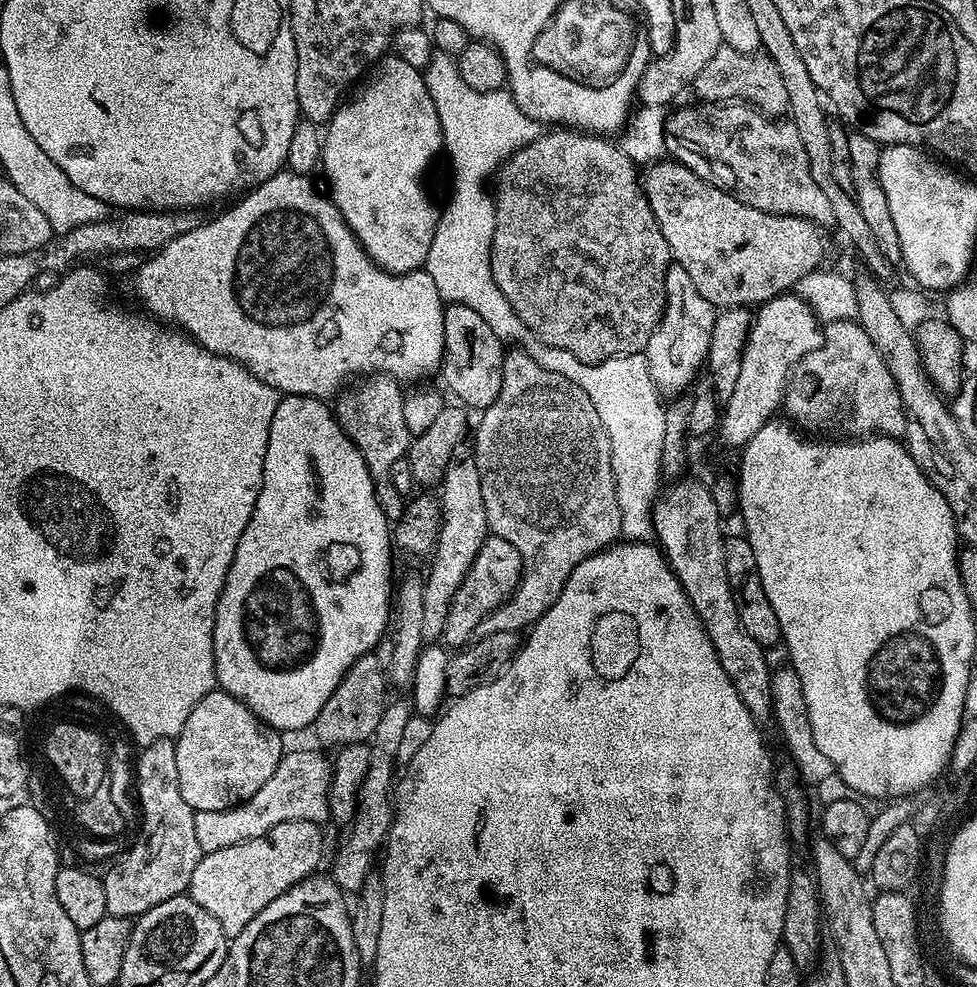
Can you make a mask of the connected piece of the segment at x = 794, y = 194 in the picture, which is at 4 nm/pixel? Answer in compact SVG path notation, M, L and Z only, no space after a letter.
M692 102L689 108L680 108L677 112L672 112L668 116L668 121L664 124L664 148L669 157L678 164L685 164L698 178L710 182L714 187L721 188L723 192L728 192L734 198L738 198L746 206L754 206L754 210L763 212L772 212L776 216L797 216L803 220L810 220L814 224L828 226L833 223L830 210L829 199L818 190L817 183L813 181L813 175L810 174L810 163L806 156L805 147L802 146L801 137L798 134L797 127L792 124L788 118L773 118L765 116L759 108L747 102Z

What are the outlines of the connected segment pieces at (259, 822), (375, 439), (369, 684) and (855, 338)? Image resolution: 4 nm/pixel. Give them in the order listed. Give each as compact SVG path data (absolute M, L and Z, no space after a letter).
M285 751L278 762L278 770L270 774L270 779L259 788L258 794L221 812L194 812L194 835L198 838L201 853L262 838L270 830L274 830L274 826L282 826L282 822L314 822L323 825L329 819L328 787L331 781L332 769L329 761L323 760L318 753Z
M376 374L353 383L334 400L336 421L340 424L340 429L347 432L348 437L358 446L370 470L378 506L382 506L382 514L386 514L389 522L401 520L406 507L406 498L398 494L398 490L394 490L394 482L390 482L390 470L394 467L394 462L407 456L410 447L410 433L406 430L406 417L402 414L406 392L400 388L403 388L401 381Z
M371 652L356 659L354 666L340 679L334 694L326 700L312 725L317 740L324 746L330 746L329 749L332 750L369 741L387 706L386 690L388 691L387 675L378 664L375 653Z
M852 318L827 325L823 329L820 345L792 367L788 387L784 390L782 408L789 412L789 417L804 416L804 424L808 428L822 427L824 408L828 408L829 426L836 432L845 432L843 435L848 438L863 438L873 434L900 438L904 434L904 410L895 380L866 330Z

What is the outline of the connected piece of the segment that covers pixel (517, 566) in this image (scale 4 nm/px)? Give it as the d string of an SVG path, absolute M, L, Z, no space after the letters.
M489 535L482 542L482 550L470 566L462 586L458 586L458 594L450 602L450 614L446 614L443 643L449 649L459 650L477 635L480 623L488 619L495 608L500 608L516 593L516 587L524 573L522 554L506 538Z

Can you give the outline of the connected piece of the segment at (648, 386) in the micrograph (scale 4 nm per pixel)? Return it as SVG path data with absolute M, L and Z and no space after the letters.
M433 55L422 75L426 90L430 90L430 98L434 98L438 110L438 122L444 135L443 151L446 156L448 152L452 159L452 197L448 205L443 205L434 242L430 242L426 270L430 278L434 278L434 286L438 286L438 294L448 304L461 304L470 306L470 310L478 310L486 326L490 326L500 340L521 340L523 351L528 352L538 366L554 370L562 374L562 378L570 378L574 386L582 386L582 390L590 394L590 402L594 402L594 410L598 410L598 418L602 418L602 426L606 426L606 434L610 434L612 443L612 473L618 494L618 510L622 514L621 537L628 542L651 541L654 536L652 505L662 488L660 463L662 438L666 438L666 404L650 378L648 359L643 352L635 352L587 364L574 358L570 350L546 346L546 342L533 336L522 318L514 314L514 306L506 302L506 294L502 294L494 282L490 250L496 206L489 189L488 192L484 189L484 183L493 179L494 173L513 152L543 136L545 125L522 114L512 93L504 88L493 92L470 90L470 86L462 82L462 74L453 57Z

